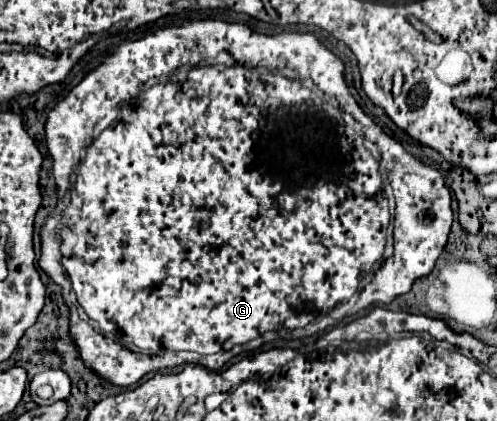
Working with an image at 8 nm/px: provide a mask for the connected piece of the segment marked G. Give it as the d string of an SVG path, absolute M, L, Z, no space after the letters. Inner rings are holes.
M209 18L209 20L191 20L181 26L164 27L156 31L155 34L146 35L141 40L121 43L117 50L113 50L113 54L107 56L107 60L101 66L91 70L51 110L51 114L47 118L47 124L45 124L45 138L47 138L49 154L53 156L53 176L55 176L55 182L57 182L57 188L59 188L59 198L63 198L69 192L71 178L73 178L75 170L77 170L77 182L71 188L71 204L67 206L67 210L65 210L65 214L61 218L61 238L59 238L57 212L53 216L49 216L45 226L43 226L39 266L53 278L53 282L57 282L63 288L63 298L70 310L70 334L73 336L75 344L79 346L79 354L81 354L83 362L89 364L89 368L93 368L101 378L105 378L105 380L109 380L109 382L113 382L117 386L135 384L141 376L157 370L157 366L181 364L179 356L175 358L173 352L171 352L171 356L163 356L163 358L155 356L155 354L163 354L165 350L191 350L191 352L199 352L199 354L213 354L213 356L201 356L203 362L199 362L199 364L203 364L203 366L207 366L211 370L217 370L227 360L231 360L231 352L223 352L223 350L231 350L235 344L245 344L245 342L265 334L267 330L275 330L279 326L281 328L289 328L289 330L303 328L317 314L325 314L331 308L335 308L337 304L347 302L355 294L361 278L383 256L385 232L387 232L387 226L389 226L389 208L387 208L387 198L385 198L385 194L381 190L381 178L379 178L379 172L377 172L379 166L377 166L377 160L363 146L363 137L364 142L369 141L379 148L382 160L389 159L389 162L395 164L395 182L393 182L395 184L393 186L395 188L395 204L397 204L395 218L393 218L393 246L395 246L395 252L373 274L373 280L361 292L357 292L357 296L353 300L353 306L351 306L353 312L369 308L371 304L389 304L395 296L409 292L417 278L427 276L433 270L435 260L439 258L443 246L447 244L447 236L449 236L449 230L451 230L451 224L453 224L451 194L445 188L445 182L443 182L441 174L435 168L429 168L429 166L421 164L417 158L413 158L411 154L407 154L395 140L391 140L377 124L373 124L363 114L363 110L357 106L355 98L347 92L347 86L345 86L345 80L343 80L343 62L331 50L327 50L313 34L263 36L263 34L257 34L257 32L249 30L242 23L229 23L220 19L216 20L216 18ZM219 52L229 52L233 56L233 60L235 60L235 66L215 64L215 66L203 66L203 68L191 70L191 72L187 72L185 76L179 76L179 78L169 76L177 68L181 68L183 64L213 64L213 60L219 56ZM163 74L169 76L169 78L163 78L153 88L145 90L141 94L141 98L137 98L135 102L125 104L121 108L121 114L119 114L119 104L123 104L123 100L131 100L133 98L131 94L137 94L147 80L161 78ZM341 108L345 112L349 112L363 126L363 134L357 128L357 122L353 122ZM117 114L119 114L117 122L111 124L107 130L103 130L95 138L95 126L105 116L113 116L115 118ZM87 146L89 146L87 158L81 162L81 150L87 148ZM77 300L83 306L83 310L87 312L87 316L91 320L99 322L103 332L115 334L123 344L135 344L139 348L139 352L142 353L141 356L139 354L137 356L125 356L125 350L129 352L129 348L125 348L113 336L103 334L95 322L83 320L78 314Z

